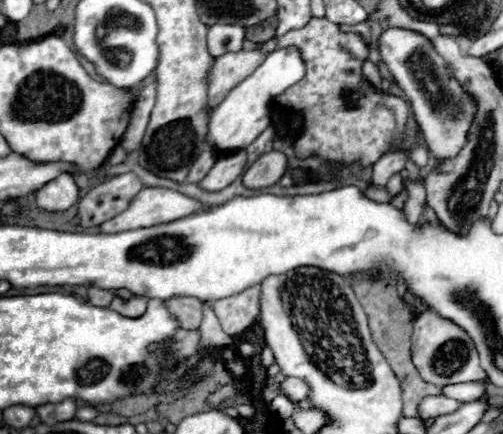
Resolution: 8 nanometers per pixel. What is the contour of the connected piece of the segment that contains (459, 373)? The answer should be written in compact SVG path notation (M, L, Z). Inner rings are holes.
M430 308L416 318L414 334L412 334L412 360L420 376L426 382L432 382L440 388L458 382L486 380L486 372L478 362L478 352L468 332L464 332L458 324L452 324L452 320L444 320L436 316L436 312L432 312Z

